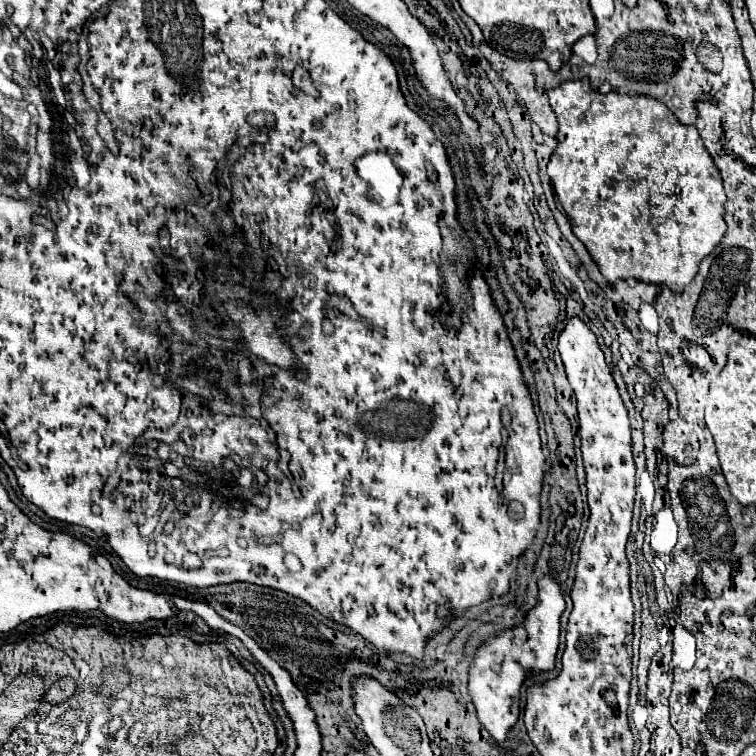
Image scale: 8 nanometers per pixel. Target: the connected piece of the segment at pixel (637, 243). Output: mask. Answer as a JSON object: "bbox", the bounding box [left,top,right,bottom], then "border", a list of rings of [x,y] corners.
{"bbox":[548,79,726,293],"border":[[[578,79],[578,81],[566,81],[556,89],[548,91],[550,97],[550,105],[558,117],[560,129],[558,129],[558,147],[554,149],[550,163],[548,163],[548,175],[554,187],[554,193],[558,197],[558,201],[562,203],[564,213],[568,215],[570,223],[572,223],[572,231],[574,235],[586,245],[588,253],[592,255],[592,259],[596,261],[596,265],[600,267],[602,275],[608,281],[618,281],[618,279],[638,279],[638,281],[650,281],[650,283],[660,283],[670,287],[674,293],[684,291],[684,287],[696,277],[698,273],[698,265],[702,259],[706,259],[706,255],[710,255],[714,251],[714,247],[722,241],[724,233],[726,233],[726,223],[724,223],[724,203],[726,203],[726,195],[724,195],[724,183],[720,177],[720,171],[716,169],[716,165],[712,163],[712,157],[708,155],[706,147],[700,141],[700,135],[696,131],[696,127],[686,127],[682,125],[674,113],[662,103],[656,101],[652,97],[634,97],[634,95],[624,95],[624,93],[608,93],[602,95],[594,89],[590,89],[588,79]]]}

